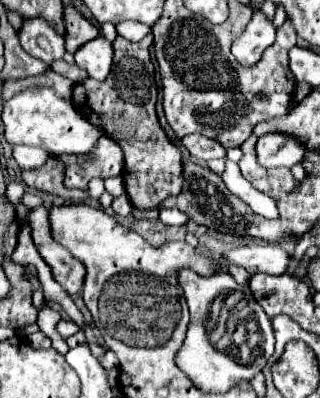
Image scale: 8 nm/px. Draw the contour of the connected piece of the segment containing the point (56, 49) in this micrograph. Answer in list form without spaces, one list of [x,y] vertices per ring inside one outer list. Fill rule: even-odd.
[[[42,18],[24,22],[18,36],[22,48],[48,66],[52,66],[52,62],[56,60],[62,60],[64,56],[64,38],[58,36],[54,28],[50,28],[50,24],[46,24]]]

